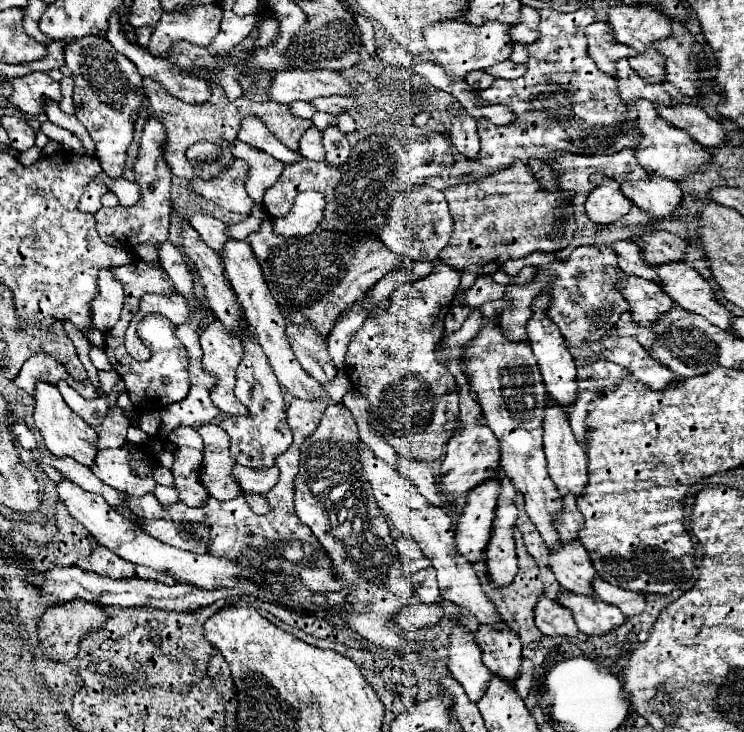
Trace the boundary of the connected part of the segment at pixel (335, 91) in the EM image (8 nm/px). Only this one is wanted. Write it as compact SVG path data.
M282 70L276 74L268 94L274 102L292 104L318 96L352 96L352 84L336 70Z

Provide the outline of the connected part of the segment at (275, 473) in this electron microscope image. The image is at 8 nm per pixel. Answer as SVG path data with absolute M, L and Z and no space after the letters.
M236 464L234 468L234 474L236 474L236 480L242 484L242 490L244 492L268 492L272 490L272 486L278 482L278 476L280 476L280 470L276 466L268 468L268 470L248 470L240 464Z

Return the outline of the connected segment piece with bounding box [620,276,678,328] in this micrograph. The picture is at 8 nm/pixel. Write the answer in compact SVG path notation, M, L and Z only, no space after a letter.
M626 276L620 282L620 290L624 298L628 298L632 318L636 318L640 326L650 328L660 318L660 314L666 314L678 306L668 294L664 294L664 288L658 282L646 278Z

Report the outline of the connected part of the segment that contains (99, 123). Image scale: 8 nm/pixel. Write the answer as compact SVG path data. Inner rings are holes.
M88 36L68 42L64 56L74 78L76 118L86 126L96 142L96 158L104 174L116 180L122 176L128 148L134 140L134 122L144 106L142 78L136 66L132 66L132 62L128 62L122 54L116 54L112 44L102 36Z

